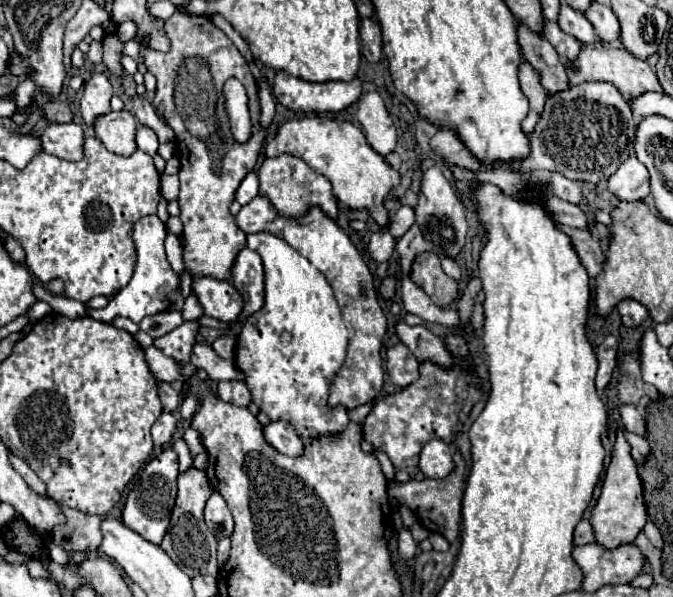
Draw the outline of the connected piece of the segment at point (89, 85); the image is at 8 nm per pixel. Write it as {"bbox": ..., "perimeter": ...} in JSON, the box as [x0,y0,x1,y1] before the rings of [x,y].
{"bbox":[81,71,113,125],"perimeter":[[[93,71],[89,81],[85,81],[83,97],[81,97],[81,115],[87,125],[93,123],[95,117],[109,113],[109,101],[113,97],[113,87],[105,71]]]}

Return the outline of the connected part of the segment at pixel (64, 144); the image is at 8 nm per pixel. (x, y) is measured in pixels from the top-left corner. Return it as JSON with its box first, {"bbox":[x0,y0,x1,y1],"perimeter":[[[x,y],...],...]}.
{"bbox":[41,123,83,161],"perimeter":[[[49,123],[41,133],[41,151],[67,161],[83,157],[83,129],[75,123]]]}

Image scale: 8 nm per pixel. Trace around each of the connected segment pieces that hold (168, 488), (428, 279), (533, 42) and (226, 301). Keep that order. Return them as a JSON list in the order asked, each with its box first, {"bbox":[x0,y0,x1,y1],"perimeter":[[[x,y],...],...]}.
[{"bbox":[121,445,177,545],"perimeter":[[[169,445],[143,467],[143,471],[139,475],[139,483],[133,485],[133,489],[127,495],[123,517],[121,517],[129,529],[133,529],[143,539],[147,539],[149,543],[155,543],[155,545],[159,545],[163,541],[163,535],[169,525],[171,509],[175,505],[175,457],[177,457],[177,453]]]},{"bbox":[409,253,459,303],"perimeter":[[[419,253],[409,277],[433,299],[433,303],[453,303],[459,295],[457,281],[443,273],[435,253]]]},{"bbox":[517,25,569,93],"perimeter":[[[517,25],[517,37],[523,57],[535,67],[535,71],[541,75],[541,85],[547,93],[557,93],[569,87],[565,65],[553,45],[539,33],[531,31],[527,25]]]},{"bbox":[191,277,243,323],"perimeter":[[[195,277],[191,283],[191,291],[199,299],[203,313],[215,317],[223,323],[237,321],[243,299],[227,279],[213,279],[213,277]]]}]

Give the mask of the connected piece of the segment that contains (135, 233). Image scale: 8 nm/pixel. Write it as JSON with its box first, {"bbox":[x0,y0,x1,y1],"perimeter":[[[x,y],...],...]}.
{"bbox":[87,215,183,323],"perimeter":[[[147,215],[133,225],[131,239],[135,245],[135,255],[137,255],[133,277],[117,295],[111,297],[105,309],[87,309],[89,317],[103,323],[113,323],[115,317],[127,317],[133,323],[141,323],[141,319],[147,315],[183,307],[183,297],[179,293],[179,277],[173,273],[171,265],[165,259],[165,249],[163,249],[165,233],[167,233],[165,225],[159,221],[157,215]]]}

